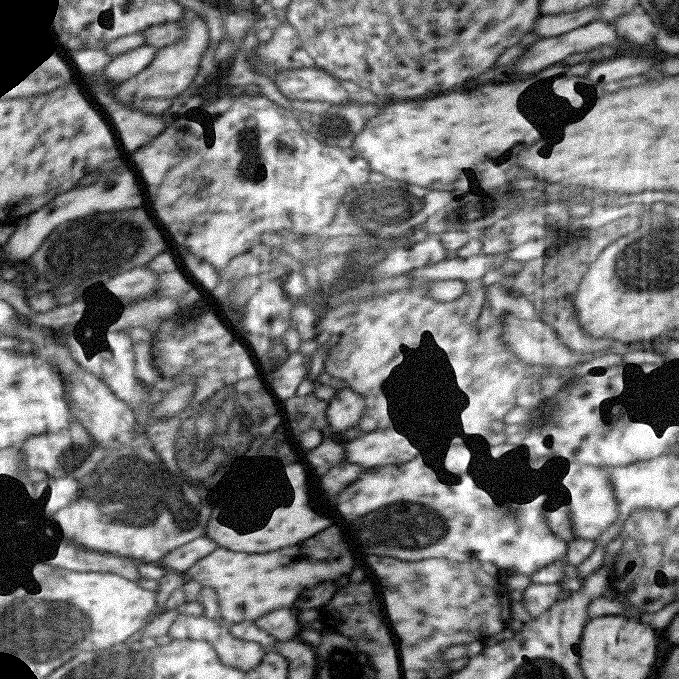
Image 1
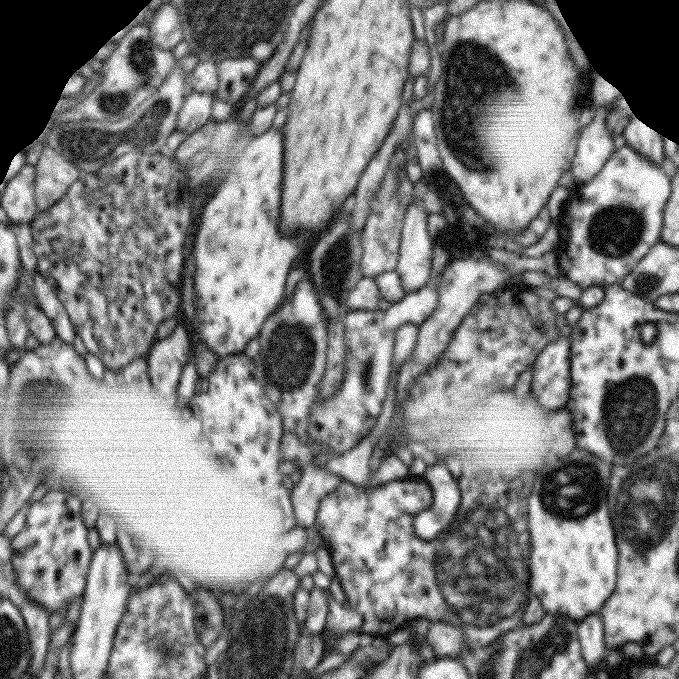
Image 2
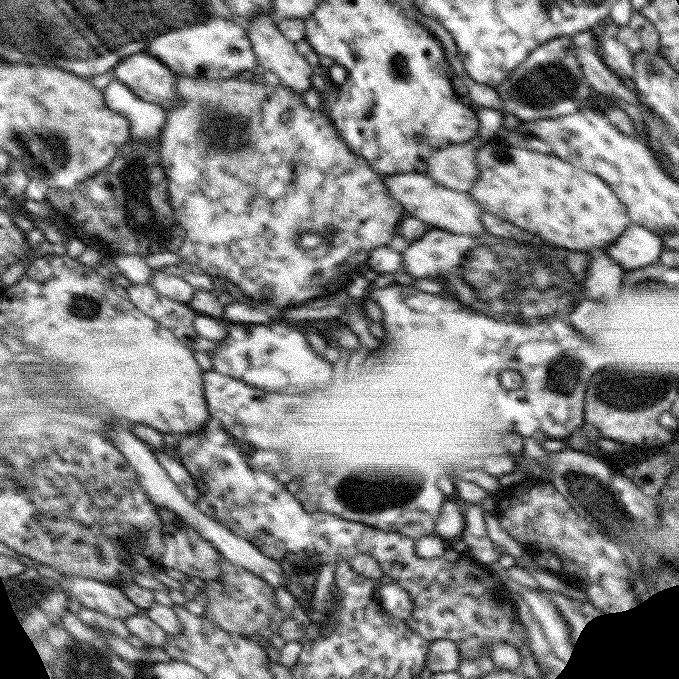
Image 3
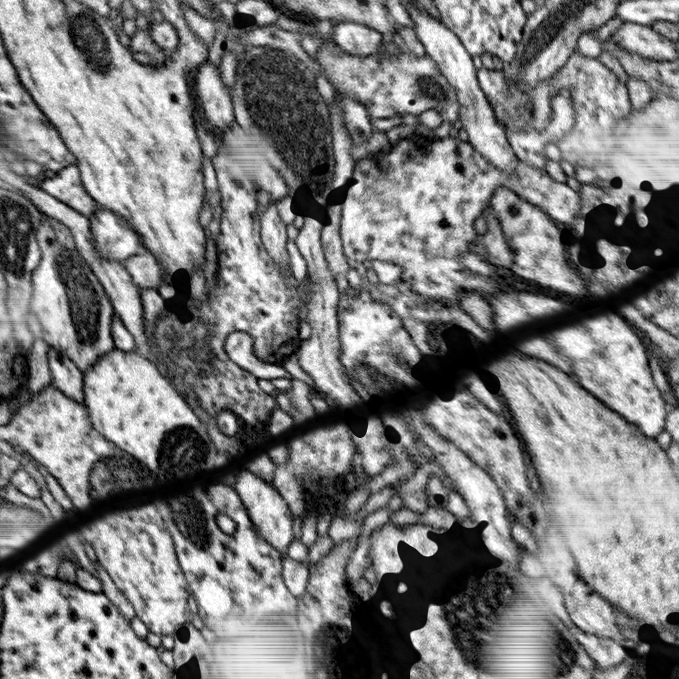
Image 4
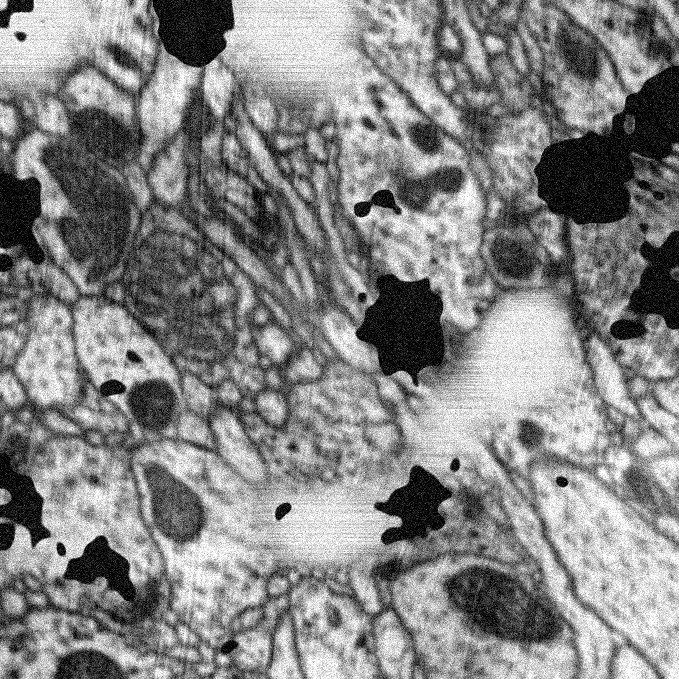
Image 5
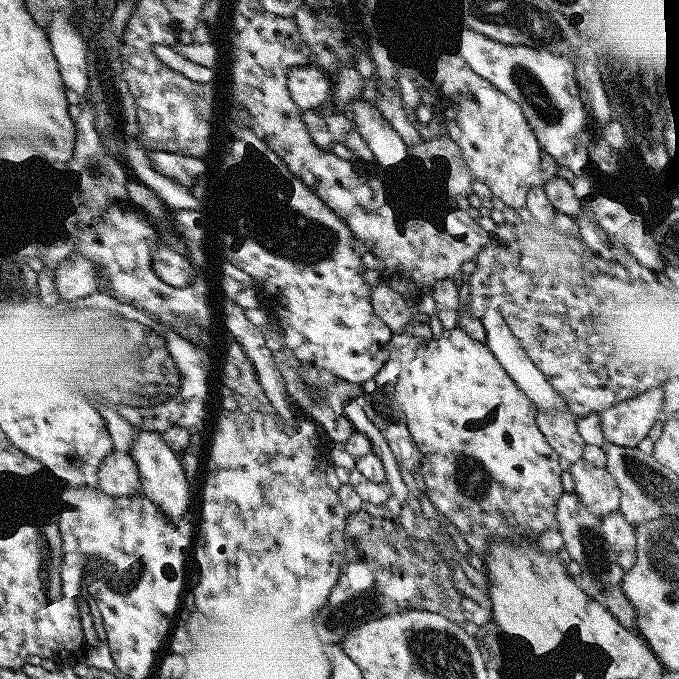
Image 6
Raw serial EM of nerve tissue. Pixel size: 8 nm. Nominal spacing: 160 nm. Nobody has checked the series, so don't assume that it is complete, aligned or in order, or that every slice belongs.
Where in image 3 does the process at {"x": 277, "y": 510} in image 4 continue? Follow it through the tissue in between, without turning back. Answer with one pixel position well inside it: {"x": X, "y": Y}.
{"x": 440, "y": 208}

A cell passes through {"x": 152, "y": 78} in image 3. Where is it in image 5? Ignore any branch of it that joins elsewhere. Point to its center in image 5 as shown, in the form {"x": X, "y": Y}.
{"x": 362, "y": 572}

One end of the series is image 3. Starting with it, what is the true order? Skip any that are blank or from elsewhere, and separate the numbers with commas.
3, 6, 5, 1, 2, 4

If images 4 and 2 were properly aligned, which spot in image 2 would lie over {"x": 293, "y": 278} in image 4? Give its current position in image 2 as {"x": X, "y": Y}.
{"x": 344, "y": 541}

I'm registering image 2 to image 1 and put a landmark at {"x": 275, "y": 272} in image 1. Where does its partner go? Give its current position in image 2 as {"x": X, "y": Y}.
{"x": 337, "y": 472}

